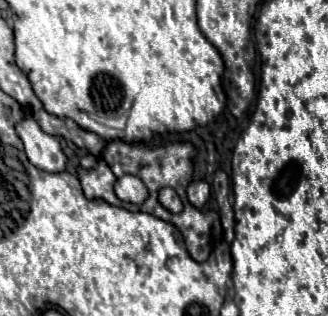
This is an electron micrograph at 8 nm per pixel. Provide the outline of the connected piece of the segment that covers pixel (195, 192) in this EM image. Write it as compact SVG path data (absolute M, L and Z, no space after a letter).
M196 181L190 183L188 185L188 189L186 189L186 193L188 193L188 201L194 205L194 207L198 207L198 209L205 207L208 199L211 195L211 188L208 187L208 183L206 181Z

